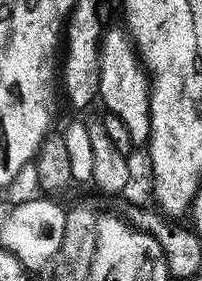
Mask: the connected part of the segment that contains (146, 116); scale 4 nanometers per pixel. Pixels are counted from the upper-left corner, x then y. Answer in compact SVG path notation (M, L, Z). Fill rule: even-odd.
M108 30L99 49L99 99L110 114L121 117L129 129L132 144L146 144L151 137L151 88L148 76L141 66L137 52L122 30Z

